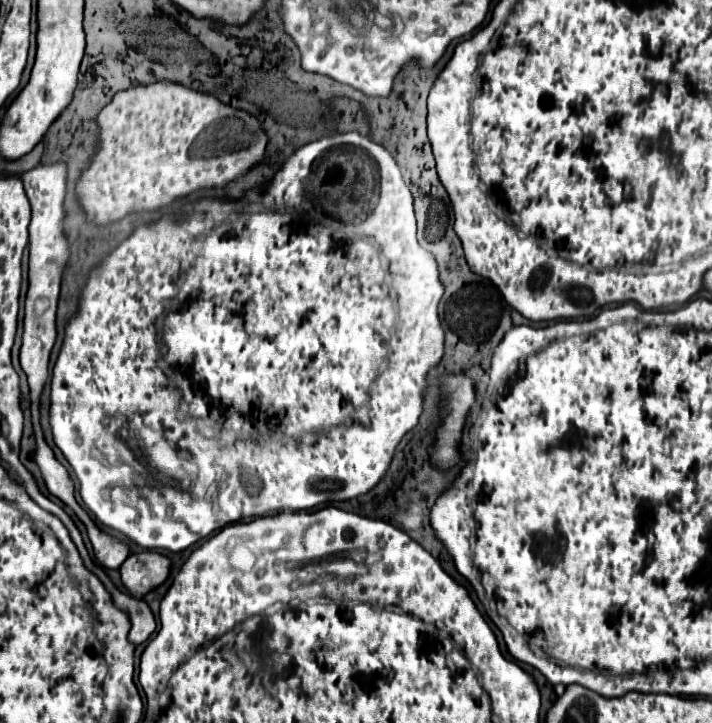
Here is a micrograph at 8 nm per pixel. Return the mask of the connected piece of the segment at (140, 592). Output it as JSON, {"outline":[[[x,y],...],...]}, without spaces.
{"outline":[[[142,551],[130,555],[122,567],[122,583],[134,597],[144,597],[148,591],[160,587],[170,575],[170,559],[154,551]]]}

